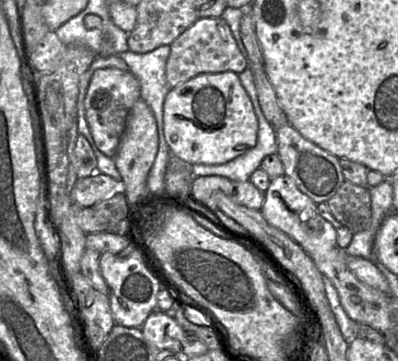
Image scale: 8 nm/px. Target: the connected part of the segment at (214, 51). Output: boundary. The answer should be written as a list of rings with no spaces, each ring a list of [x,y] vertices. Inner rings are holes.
[[[222,17],[199,18],[171,44],[166,79],[170,88],[174,88],[200,74],[227,71],[240,74],[247,67],[248,58],[241,53],[227,22]]]

